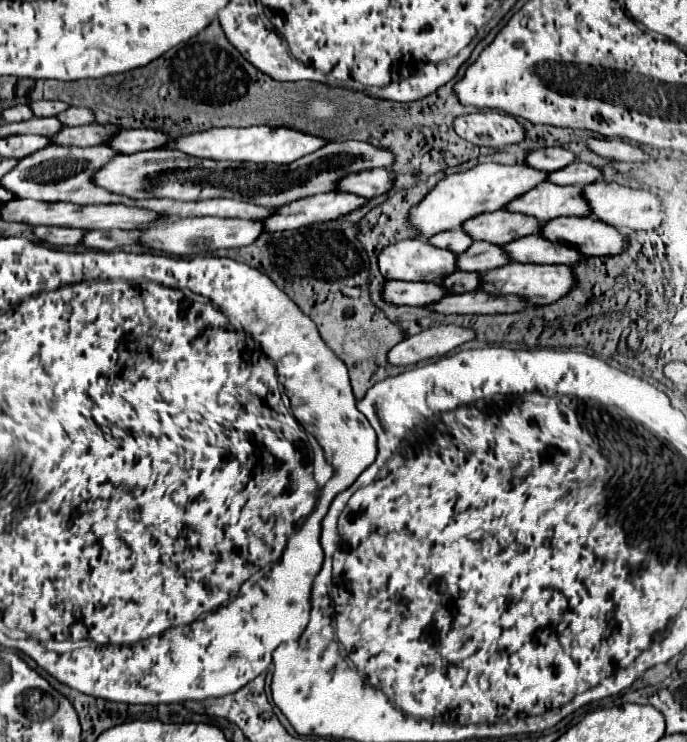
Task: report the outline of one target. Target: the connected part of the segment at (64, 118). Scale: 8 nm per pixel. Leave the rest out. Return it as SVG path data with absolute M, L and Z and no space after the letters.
M68 108L68 112L62 112L58 120L66 126L86 126L86 124L94 124L96 116L88 108Z

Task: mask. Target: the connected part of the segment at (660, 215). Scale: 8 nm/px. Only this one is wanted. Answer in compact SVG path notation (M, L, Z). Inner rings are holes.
M596 182L588 184L584 188L584 196L592 204L592 214L600 218L602 222L616 226L616 228L632 228L632 230L656 230L664 222L664 206L660 198L648 190L636 190L628 186L620 186L616 182ZM628 216L634 216L634 222L628 220Z

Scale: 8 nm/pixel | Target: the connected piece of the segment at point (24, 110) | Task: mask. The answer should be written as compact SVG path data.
M18 104L18 106L10 108L8 112L4 112L4 120L8 120L8 122L24 122L24 120L32 120L32 118L34 118L34 112L26 104Z

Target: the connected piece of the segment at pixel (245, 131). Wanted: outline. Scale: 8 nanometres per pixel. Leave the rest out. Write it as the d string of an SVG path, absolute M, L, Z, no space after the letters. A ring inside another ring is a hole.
M250 126L250 128L212 128L206 132L180 136L180 138L176 138L176 144L168 144L166 148L180 148L182 152L188 152L192 156L212 158L212 160L290 164L292 160L298 160L300 156L312 154L326 144L328 144L328 140L300 132L300 130L272 128L272 126Z

